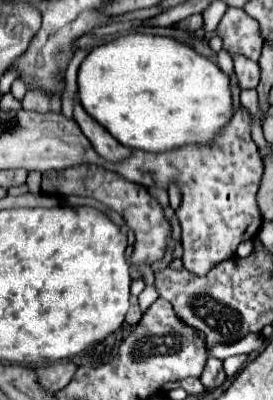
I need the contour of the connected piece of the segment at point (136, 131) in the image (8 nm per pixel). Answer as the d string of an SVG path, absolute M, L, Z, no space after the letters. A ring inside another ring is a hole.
M131 33L93 49L77 77L85 111L125 147L149 153L211 143L235 113L229 83L229 75L193 47L147 33Z

